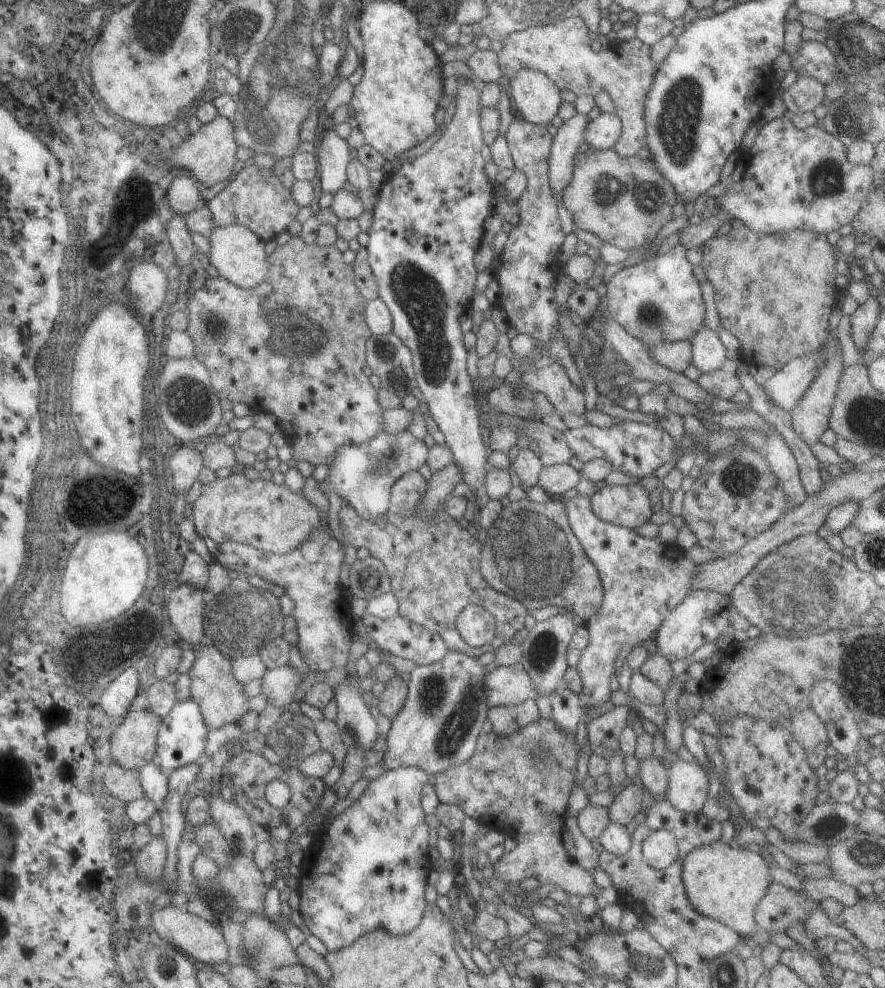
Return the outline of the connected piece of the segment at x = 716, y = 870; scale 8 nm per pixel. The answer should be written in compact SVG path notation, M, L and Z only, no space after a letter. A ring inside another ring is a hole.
M719 840L690 850L683 857L680 877L693 910L728 926L741 934L742 941L745 941L745 934L752 936L758 931L754 906L771 883L768 867L759 851L750 851L742 846L730 848Z

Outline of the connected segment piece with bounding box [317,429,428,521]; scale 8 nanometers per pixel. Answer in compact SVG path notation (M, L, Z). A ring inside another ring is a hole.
M407 429L398 433L379 431L374 437L368 438L359 444L340 446L337 452L333 453L333 460L328 464L325 478L317 483L317 486L323 494L333 492L343 502L350 503L362 518L374 521L376 518L383 516L388 509L388 498L390 497L392 484L407 471L417 471L425 462L427 451L427 446L423 441L413 437Z

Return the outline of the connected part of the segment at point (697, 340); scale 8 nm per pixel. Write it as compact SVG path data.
M701 327L689 340L691 345L690 364L701 373L708 373L721 367L725 347L721 345L717 332Z

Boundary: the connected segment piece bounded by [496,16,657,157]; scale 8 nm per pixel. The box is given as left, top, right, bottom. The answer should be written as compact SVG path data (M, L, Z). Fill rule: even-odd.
M569 16L564 19L552 19L541 24L525 27L525 30L513 31L500 40L501 48L496 52L499 70L502 76L513 78L519 69L531 69L543 73L558 89L569 90L578 96L594 97L600 90L604 90L614 106L614 115L620 120L620 135L613 143L612 149L620 157L630 157L644 146L644 122L642 119L644 98L653 75L656 64L650 59L649 47L633 38L621 41L617 46L603 46L597 53L593 52L587 34L585 21L579 16Z

